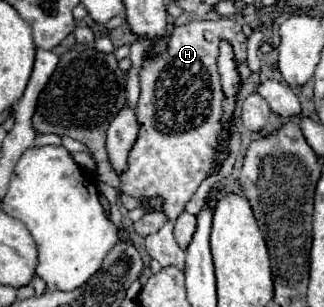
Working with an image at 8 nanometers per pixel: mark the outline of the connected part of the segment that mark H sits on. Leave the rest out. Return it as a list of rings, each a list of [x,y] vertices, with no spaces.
[[[220,17],[216,21],[192,21],[180,27],[174,27],[174,31],[166,39],[166,51],[154,55],[150,47],[142,59],[140,99],[136,107],[140,133],[134,147],[128,153],[128,169],[120,173],[120,187],[122,187],[122,193],[138,197],[138,199],[152,199],[152,197],[162,199],[162,211],[166,213],[168,221],[158,232],[148,235],[144,239],[144,245],[146,245],[148,255],[164,267],[174,265],[178,269],[184,269],[186,253],[174,241],[172,229],[174,229],[176,217],[184,211],[184,205],[196,193],[200,181],[210,175],[210,165],[214,165],[214,149],[218,147],[218,137],[222,133],[222,101],[226,99],[226,95],[222,93],[220,73],[216,65],[218,45],[222,41],[228,41],[232,45],[235,60],[238,63],[238,43],[240,43],[240,53],[246,53],[246,35],[242,33],[240,23],[236,23],[230,17]]]

